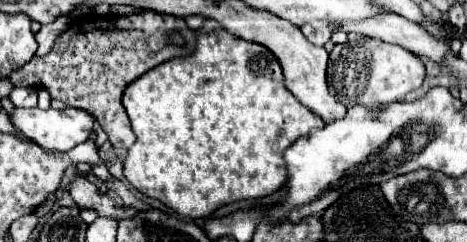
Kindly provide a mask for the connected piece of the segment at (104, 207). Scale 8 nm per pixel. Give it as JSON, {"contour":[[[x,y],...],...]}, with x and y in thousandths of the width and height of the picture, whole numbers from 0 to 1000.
{"contour":[[[167,727],[154,769],[150,769],[150,810],[158,818],[158,835],[167,843],[167,860],[193,860],[206,868],[210,893],[218,901],[248,901],[253,917],[261,901],[287,901],[287,884],[296,884],[291,860],[283,851],[248,851],[248,835],[240,818],[231,818],[227,802],[218,802],[197,752],[188,752],[180,727]]]}

